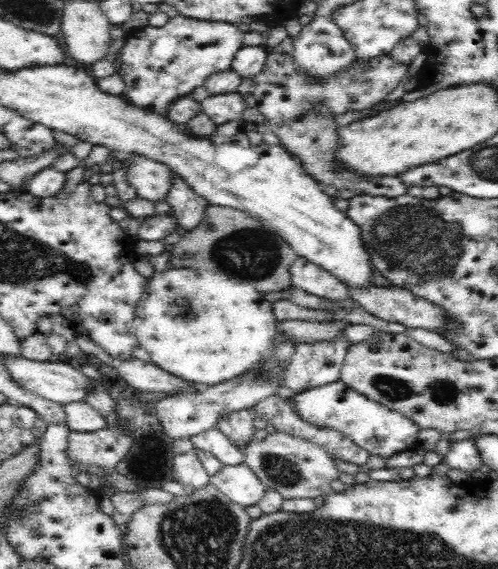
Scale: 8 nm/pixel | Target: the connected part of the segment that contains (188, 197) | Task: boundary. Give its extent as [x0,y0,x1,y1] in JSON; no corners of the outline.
[165,175,209,231]

